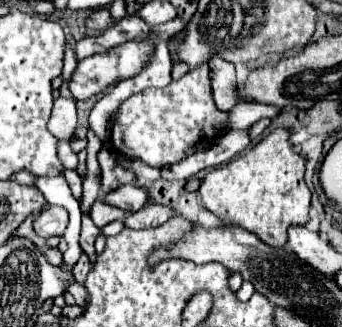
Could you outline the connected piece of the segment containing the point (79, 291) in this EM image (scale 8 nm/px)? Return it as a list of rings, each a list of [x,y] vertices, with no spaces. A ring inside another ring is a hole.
[[[74,280],[74,286],[68,286],[68,292],[74,296],[74,300],[76,300],[78,306],[82,306],[82,308],[88,306],[88,292],[86,292],[86,288],[82,284],[78,284]]]

